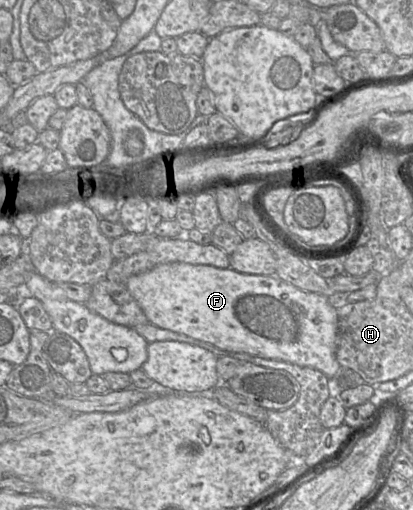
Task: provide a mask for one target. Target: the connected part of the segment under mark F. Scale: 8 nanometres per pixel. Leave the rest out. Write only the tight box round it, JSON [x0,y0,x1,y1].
[125,262,341,379]

